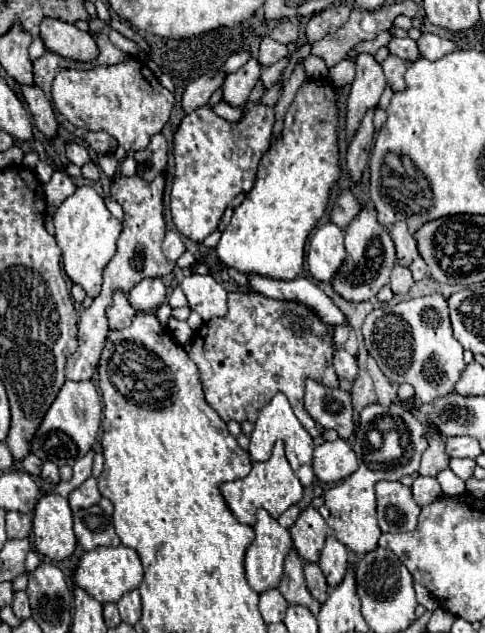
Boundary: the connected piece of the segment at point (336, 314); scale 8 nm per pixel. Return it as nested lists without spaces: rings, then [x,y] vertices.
[[[248,274],[248,282],[254,292],[260,292],[266,298],[294,300],[310,306],[328,324],[344,322],[344,314],[336,308],[336,304],[316,284],[312,284],[304,276],[298,276],[294,280],[276,280],[260,274]]]

